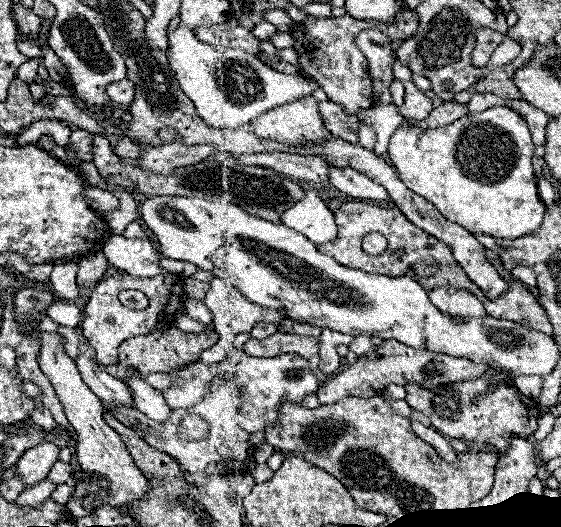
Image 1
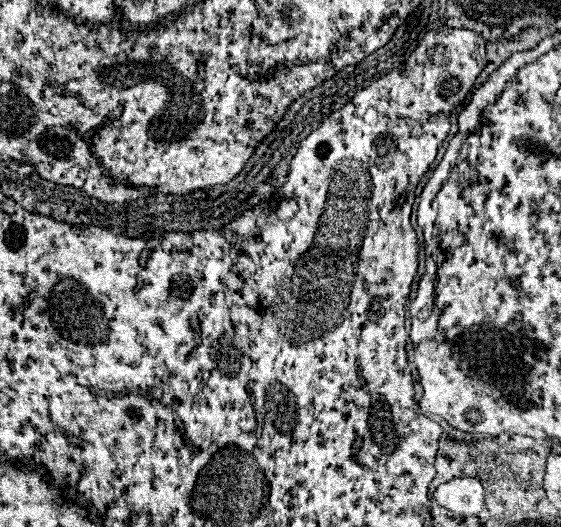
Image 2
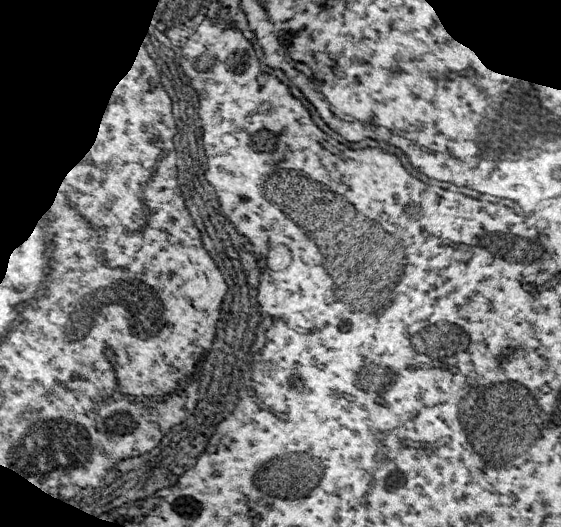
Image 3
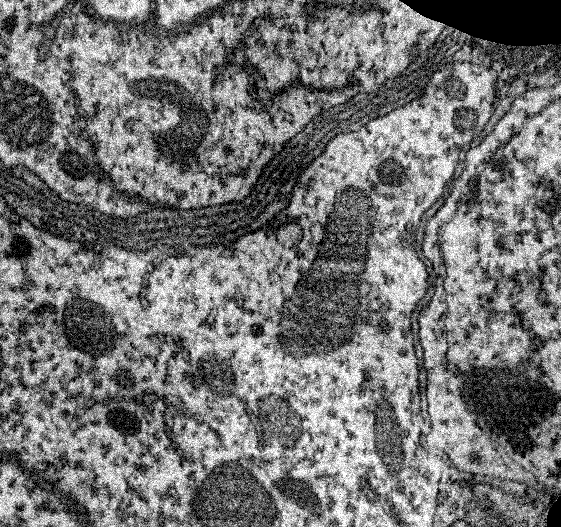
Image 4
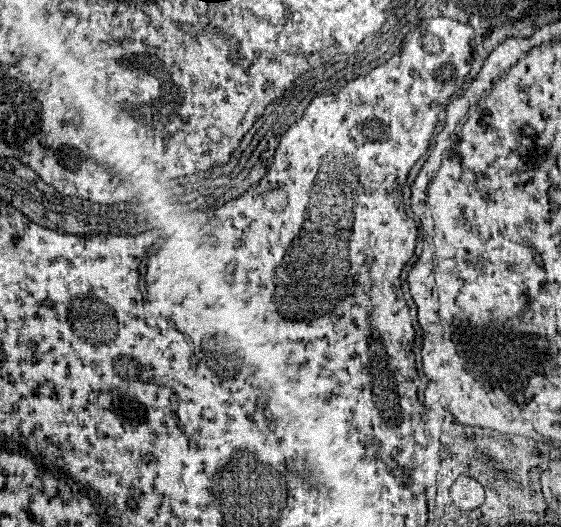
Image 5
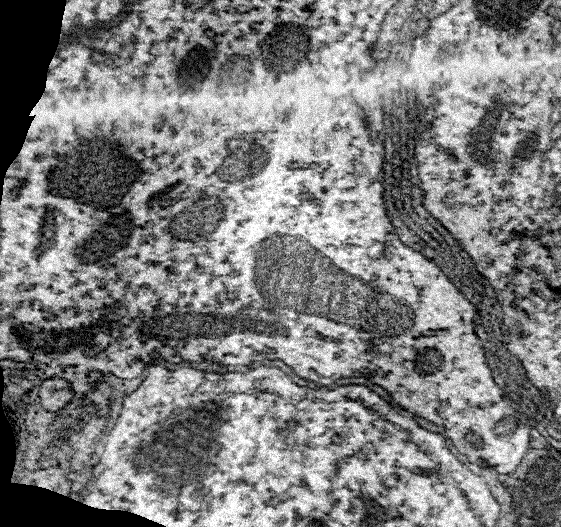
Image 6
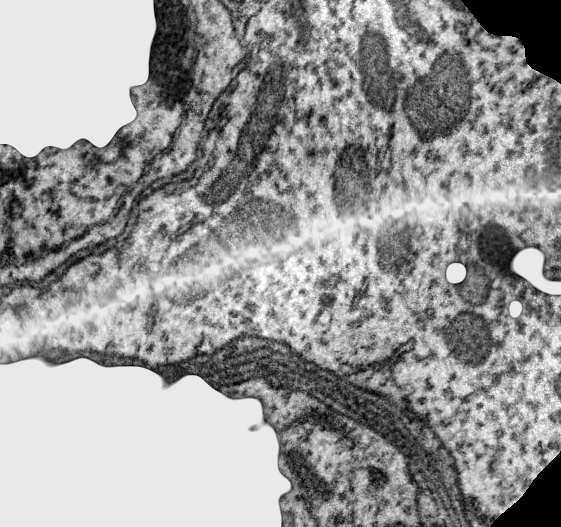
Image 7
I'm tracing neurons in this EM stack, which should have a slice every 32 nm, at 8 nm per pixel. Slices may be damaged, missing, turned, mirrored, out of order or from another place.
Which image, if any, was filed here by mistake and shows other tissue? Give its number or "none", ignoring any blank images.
1

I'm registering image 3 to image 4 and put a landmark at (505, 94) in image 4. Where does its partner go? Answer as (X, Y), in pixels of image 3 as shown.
(227, 17)

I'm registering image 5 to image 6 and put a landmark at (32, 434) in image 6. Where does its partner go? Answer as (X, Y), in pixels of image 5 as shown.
(511, 507)

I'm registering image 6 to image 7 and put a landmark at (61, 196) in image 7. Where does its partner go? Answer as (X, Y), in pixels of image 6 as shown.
(358, 448)

